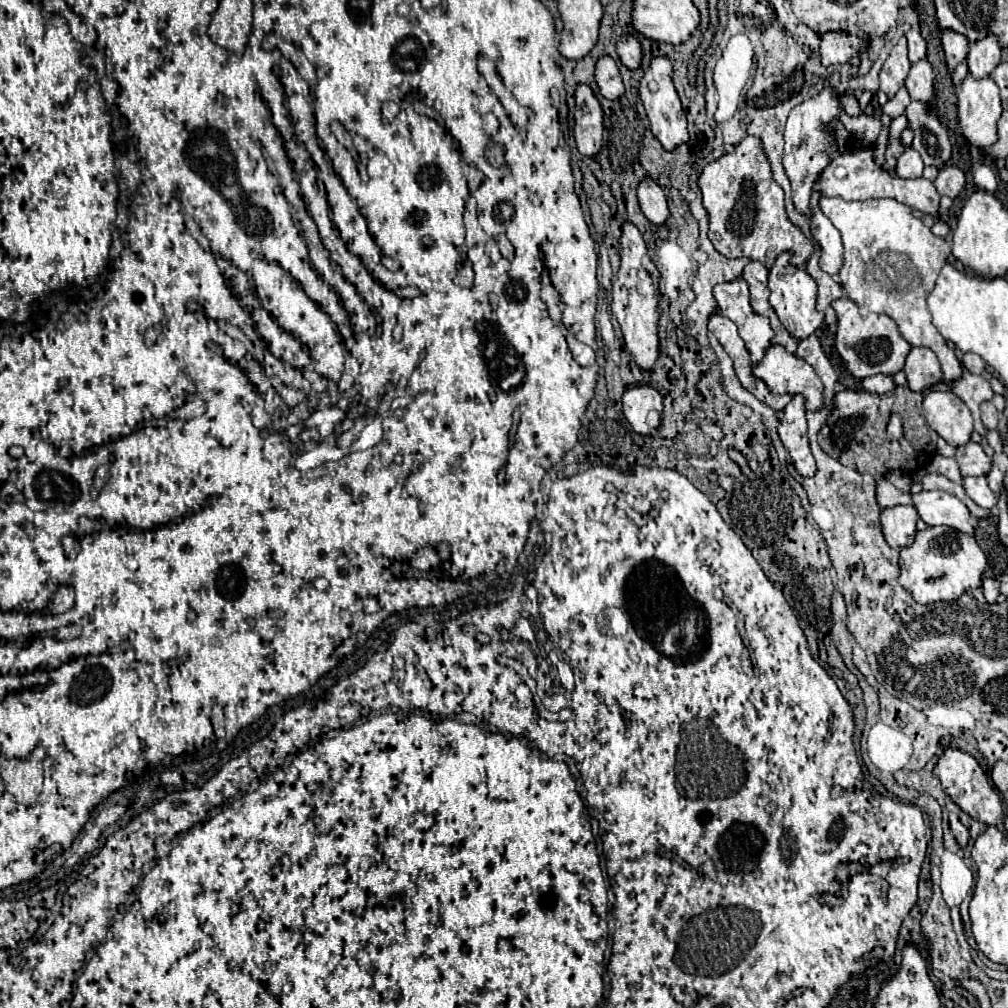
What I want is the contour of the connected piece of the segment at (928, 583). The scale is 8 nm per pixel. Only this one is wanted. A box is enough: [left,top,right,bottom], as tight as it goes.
[898,527,986,605]

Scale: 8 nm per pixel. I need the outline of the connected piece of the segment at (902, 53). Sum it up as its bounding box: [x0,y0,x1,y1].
[880,37,910,97]

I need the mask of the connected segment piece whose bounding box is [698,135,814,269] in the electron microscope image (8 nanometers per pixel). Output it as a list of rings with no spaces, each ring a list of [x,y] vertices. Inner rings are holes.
[[[746,135],[732,153],[722,155],[714,163],[708,163],[698,177],[702,191],[702,207],[708,211],[708,239],[714,249],[728,259],[748,257],[760,261],[766,269],[774,265],[774,259],[790,251],[792,265],[804,265],[812,253],[812,241],[792,225],[784,211],[784,191],[770,175],[770,163],[758,143],[758,137]]]

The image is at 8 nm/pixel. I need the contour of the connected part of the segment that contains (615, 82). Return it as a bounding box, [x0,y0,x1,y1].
[594,57,624,99]

